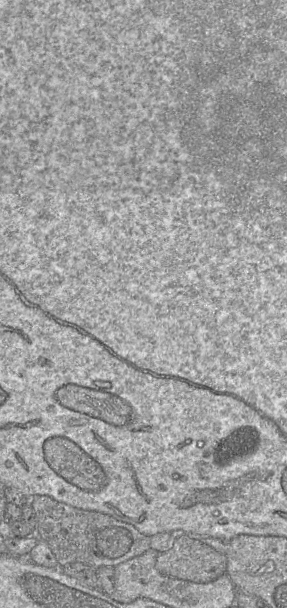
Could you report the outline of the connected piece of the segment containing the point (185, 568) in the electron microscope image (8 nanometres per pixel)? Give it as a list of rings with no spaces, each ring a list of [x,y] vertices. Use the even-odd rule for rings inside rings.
[[[183,534],[176,538],[169,550],[158,554],[155,566],[161,574],[166,576],[194,583],[207,583],[226,573],[227,559],[225,554],[200,540]]]

